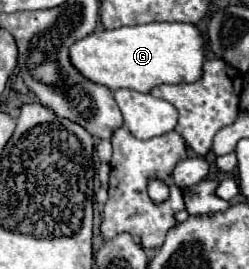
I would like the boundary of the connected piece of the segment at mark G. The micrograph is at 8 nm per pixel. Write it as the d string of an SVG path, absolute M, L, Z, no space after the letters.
M150 22L116 30L96 30L70 48L70 60L86 78L104 84L110 90L132 88L150 92L160 84L192 84L200 80L204 74L206 50L204 38L194 24Z

